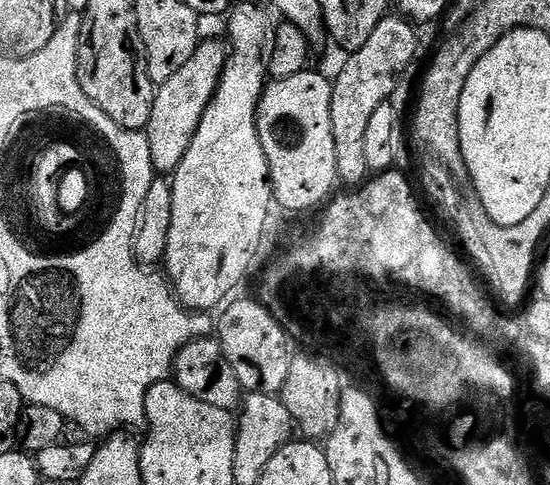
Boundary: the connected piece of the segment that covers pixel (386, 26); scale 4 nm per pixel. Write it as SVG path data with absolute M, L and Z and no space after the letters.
M387 16L376 24L368 44L353 51L332 85L332 140L336 140L336 168L343 187L357 188L367 181L371 170L364 156L364 136L376 108L389 103L398 86L398 77L409 68L418 54L418 34L405 17Z

